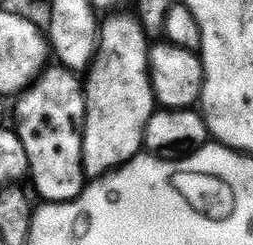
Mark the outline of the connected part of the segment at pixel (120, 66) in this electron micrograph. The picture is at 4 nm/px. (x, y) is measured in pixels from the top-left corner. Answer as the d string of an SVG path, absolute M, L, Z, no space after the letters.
M111 16L102 23L99 32L99 51L85 76L87 115L83 121L83 172L88 179L103 178L109 171L124 166L144 149L143 137L149 120L155 115L157 103L151 87L149 72L149 35L138 17Z

